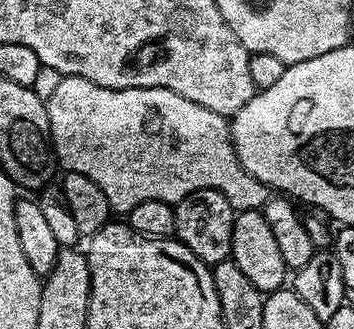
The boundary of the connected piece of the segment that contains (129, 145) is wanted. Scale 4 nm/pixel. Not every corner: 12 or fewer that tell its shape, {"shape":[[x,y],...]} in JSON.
{"shape":[[63,76],[54,155],[110,208],[219,189],[261,211],[228,120],[171,90]]}

